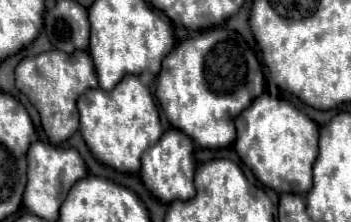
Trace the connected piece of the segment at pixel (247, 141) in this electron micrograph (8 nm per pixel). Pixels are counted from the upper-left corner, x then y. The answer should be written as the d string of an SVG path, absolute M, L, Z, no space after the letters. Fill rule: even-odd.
M261 94L251 108L243 110L237 126L235 150L257 180L277 192L307 194L313 186L313 162L317 158L317 124L291 102Z

